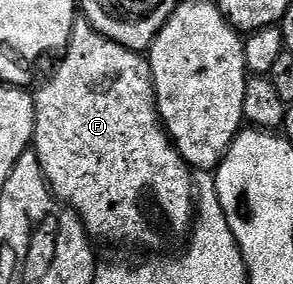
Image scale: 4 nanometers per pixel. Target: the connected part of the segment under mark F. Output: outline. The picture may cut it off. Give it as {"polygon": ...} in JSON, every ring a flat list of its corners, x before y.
{"polygon":[[84,16,74,19,74,27,70,33,70,41,65,43,66,55,62,63,54,70,54,75,43,84,34,94,34,107,36,108,36,128,32,149,40,160,40,168,44,172,50,191,58,197,63,206,69,206,82,222,87,235,91,239,99,238,102,242,115,242,118,246,135,246,138,250,146,252,166,252,169,246,174,246,178,241,189,235,192,223,196,218,196,195,191,167,178,155,178,149,166,133,162,119,158,116,158,103,154,101,154,81,150,75,149,61,139,51,129,50,104,36]]}

